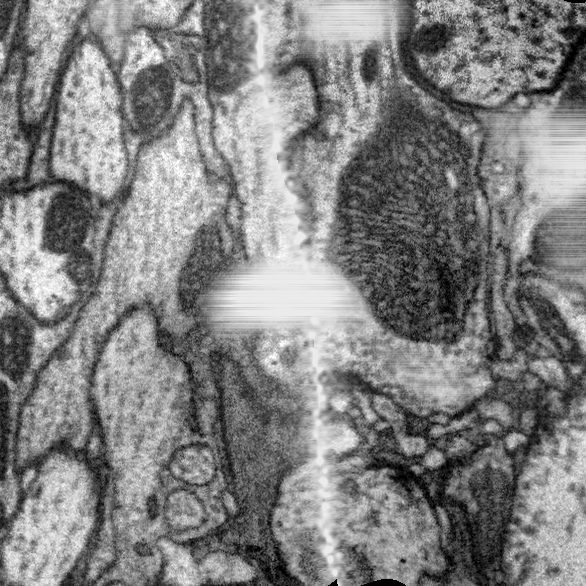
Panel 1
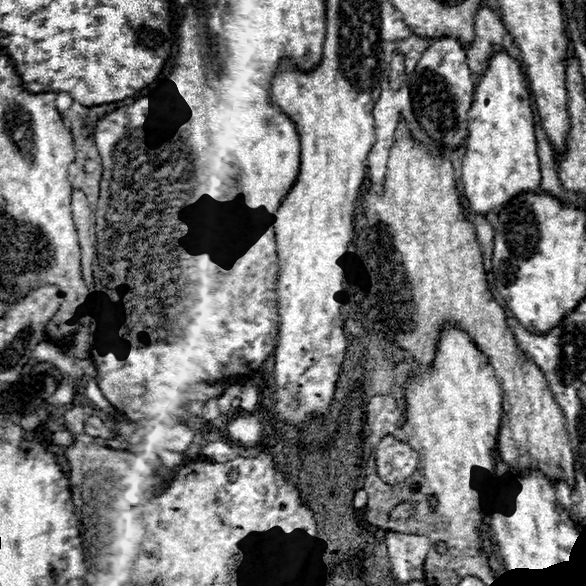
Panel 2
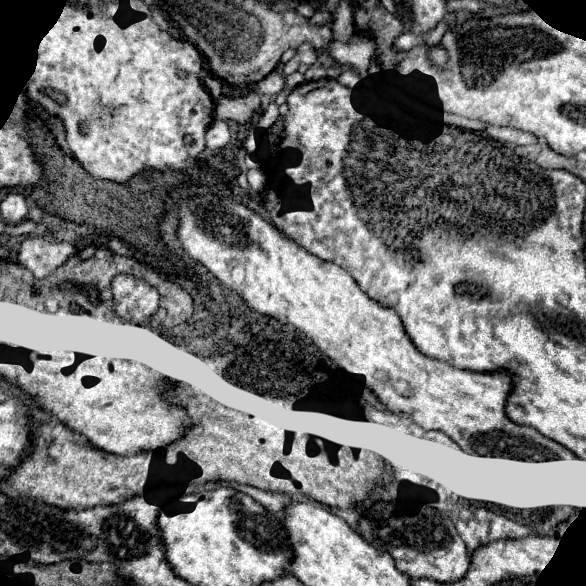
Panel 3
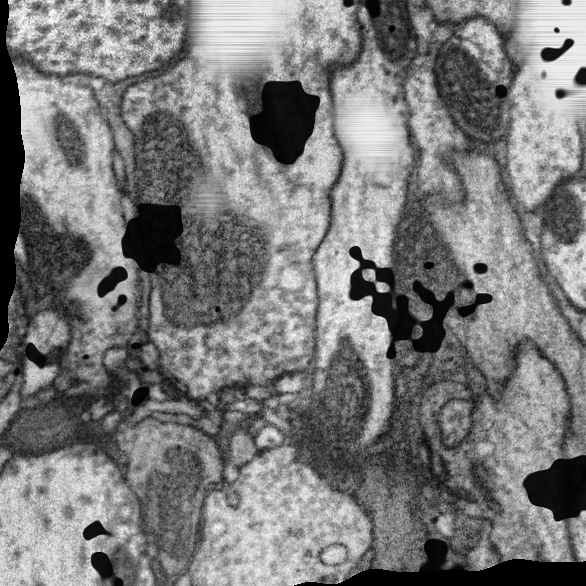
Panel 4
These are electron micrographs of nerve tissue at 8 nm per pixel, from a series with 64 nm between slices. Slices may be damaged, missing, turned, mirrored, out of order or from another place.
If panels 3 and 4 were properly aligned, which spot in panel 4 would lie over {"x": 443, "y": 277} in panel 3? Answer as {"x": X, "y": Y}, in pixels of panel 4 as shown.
{"x": 270, "y": 171}

